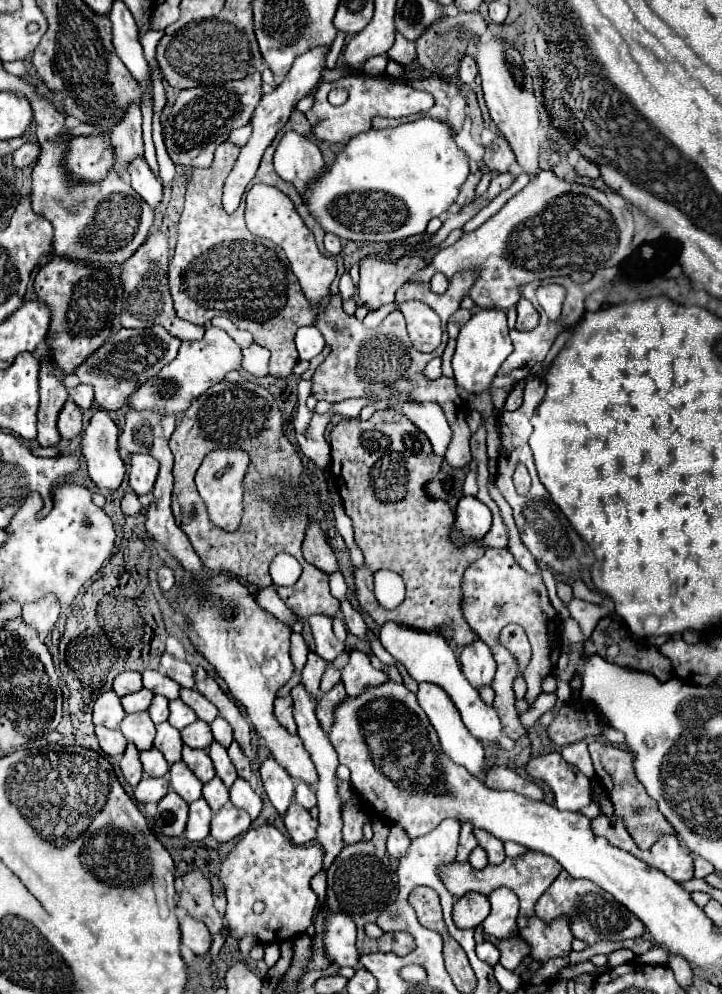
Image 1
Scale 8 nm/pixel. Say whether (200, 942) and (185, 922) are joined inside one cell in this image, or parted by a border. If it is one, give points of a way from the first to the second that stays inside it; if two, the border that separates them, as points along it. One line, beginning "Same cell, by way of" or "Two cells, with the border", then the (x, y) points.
Same cell, by way of (194, 932)

